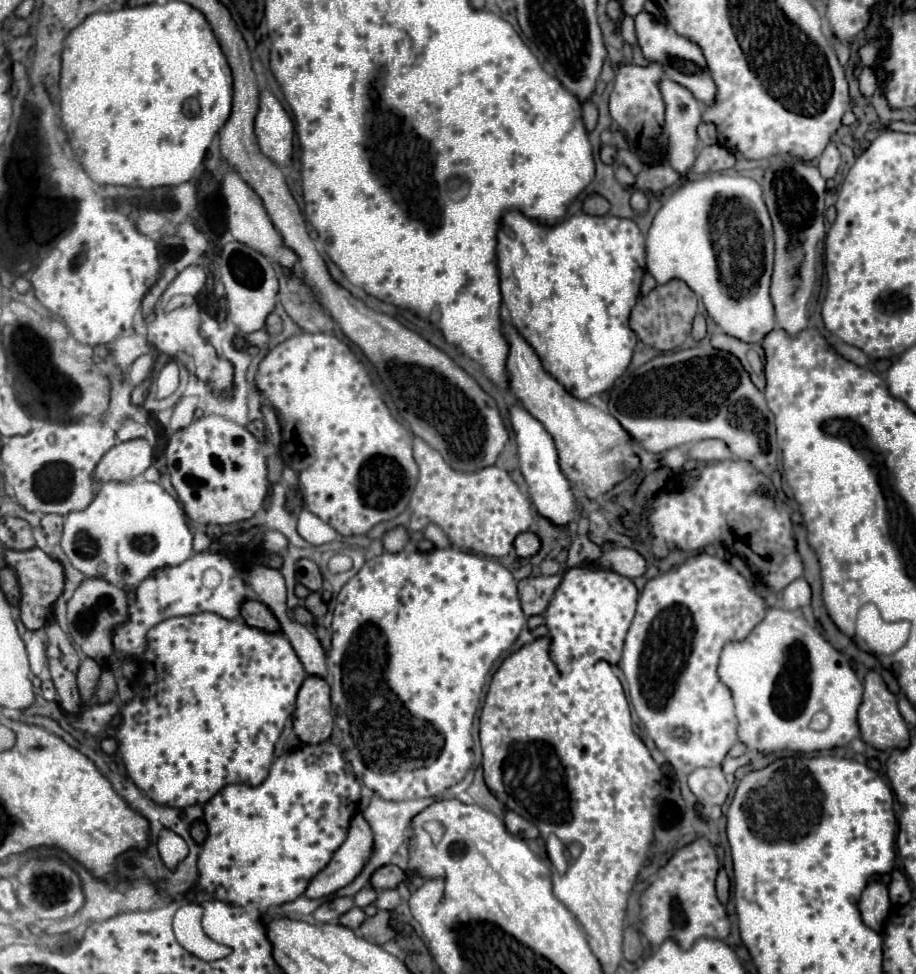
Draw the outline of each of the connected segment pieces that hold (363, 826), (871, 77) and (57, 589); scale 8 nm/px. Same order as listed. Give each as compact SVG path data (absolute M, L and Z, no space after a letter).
M361 814L351 820L351 828L347 840L333 854L331 862L311 880L305 890L307 898L325 898L335 894L339 888L351 884L363 868L363 860L367 860L367 852L371 852L371 828Z
M863 68L861 76L859 76L859 88L861 88L861 94L865 98L871 98L875 88L877 88L877 76L873 72L873 68Z
M31 548L25 552L5 550L5 562L15 570L19 586L21 586L21 620L27 628L39 630L47 622L47 616L53 616L53 606L59 594L63 592L63 568L41 548Z

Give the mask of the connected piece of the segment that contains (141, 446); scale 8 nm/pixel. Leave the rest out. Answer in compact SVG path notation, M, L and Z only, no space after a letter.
M129 440L113 446L97 464L93 480L97 482L129 482L141 476L153 462L153 448L147 440Z

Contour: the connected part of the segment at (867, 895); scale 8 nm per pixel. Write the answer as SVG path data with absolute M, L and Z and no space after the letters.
M871 882L863 890L863 896L859 900L859 910L861 910L863 922L871 930L881 932L885 918L889 914L889 908L891 908L891 902L889 902L889 894L887 894L887 886L881 882Z

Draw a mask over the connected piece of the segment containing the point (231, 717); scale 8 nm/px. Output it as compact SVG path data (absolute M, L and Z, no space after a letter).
M203 612L203 614L193 614L193 616L177 616L177 618L167 618L167 620L159 622L157 626L153 626L147 632L147 648L141 656L139 684L133 684L135 696L133 696L133 700L121 704L121 708L119 708L123 722L117 728L115 740L117 740L119 754L121 754L121 760L127 768L129 778L135 782L135 786L139 790L145 792L147 798L155 800L155 804L163 804L163 806L171 806L171 808L187 808L193 804L205 804L227 784L247 784L247 786L261 784L269 774L269 768L273 764L275 742L283 732L285 720L295 710L297 690L301 688L305 676L307 674L305 674L305 668L303 668L299 656L295 654L293 646L289 644L287 636L281 630L279 632L263 632L259 628L247 626L239 618L227 620L227 618L221 618L219 614L213 614L213 612Z

